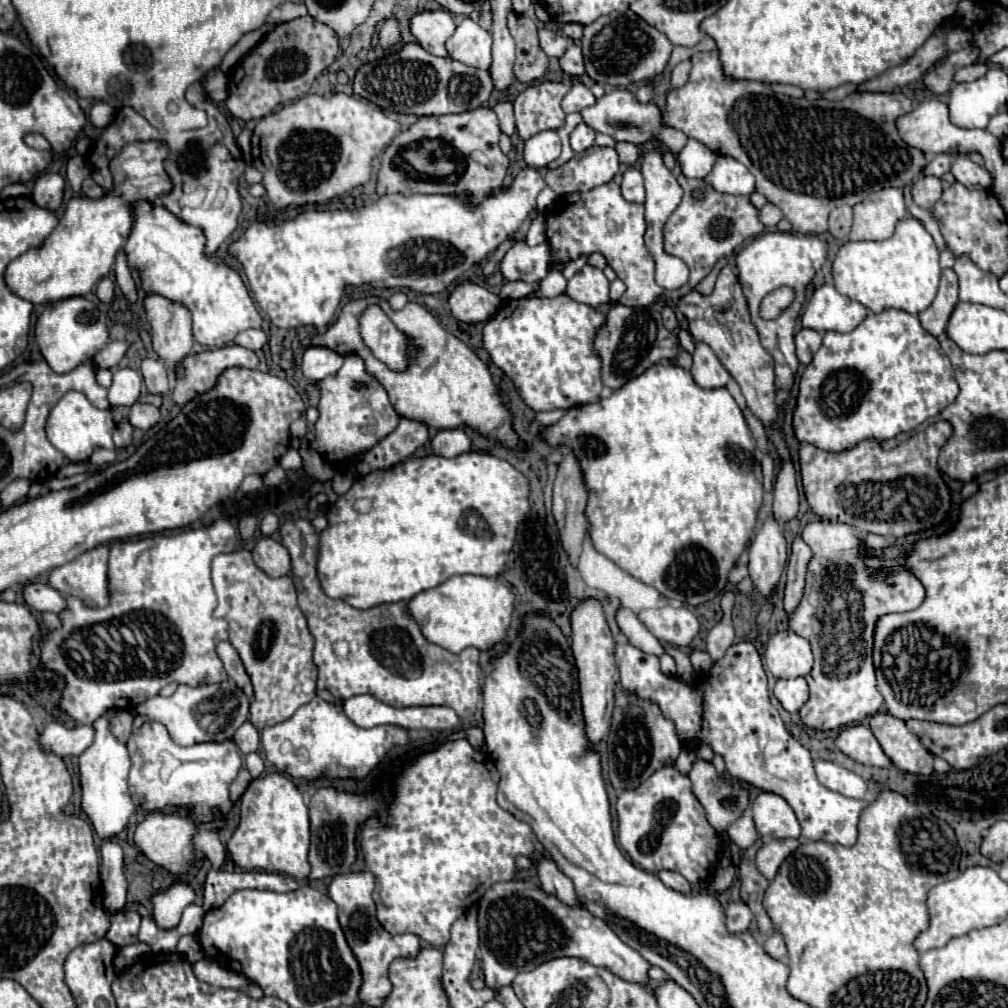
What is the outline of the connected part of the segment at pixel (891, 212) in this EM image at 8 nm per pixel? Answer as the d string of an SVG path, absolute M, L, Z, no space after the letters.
M881 189L853 207L851 241L881 241L891 237L897 221L907 217L903 191Z

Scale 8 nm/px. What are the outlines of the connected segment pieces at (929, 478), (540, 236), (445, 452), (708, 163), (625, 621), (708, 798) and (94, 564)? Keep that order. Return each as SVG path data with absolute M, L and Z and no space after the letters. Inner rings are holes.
M937 421L889 451L883 451L875 439L839 453L802 444L798 457L805 497L821 519L847 523L865 533L905 537L939 525L951 507L949 489L937 471L937 455L949 435L951 425Z
M537 213L537 217L531 221L531 227L527 231L527 245L539 245L543 241L547 241L545 237L545 215Z
M447 429L447 431L439 431L433 437L433 443L431 445L433 445L433 451L437 455L457 457L457 455L465 453L471 447L471 439L461 429Z
M689 139L681 153L677 155L677 161L685 177L705 177L713 169L715 157L717 155L711 149L707 149L701 141Z
M619 607L617 613L615 613L615 621L617 621L621 633L629 639L631 645L643 649L645 653L657 655L657 657L665 653L663 647L661 647L661 643L657 641L657 637L637 619L637 615L631 609Z
M695 759L689 779L693 795L703 805L707 821L717 833L727 831L727 827L747 811L749 791L739 781L717 777L711 763Z
M107 545L85 551L77 561L55 567L49 573L49 585L63 595L79 597L89 607L105 607L109 603L107 557Z

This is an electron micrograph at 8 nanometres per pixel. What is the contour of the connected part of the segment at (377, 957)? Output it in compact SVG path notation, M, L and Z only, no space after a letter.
M349 873L349 875L337 875L329 883L329 897L339 907L339 923L343 927L345 939L361 967L363 983L359 989L359 1001L371 1007L381 1007L385 999L391 993L391 981L389 981L389 965L391 961L403 957L403 959L415 959L421 951L421 939L415 935L389 935L381 923L375 917L375 903L371 899L373 893L373 875L371 873Z

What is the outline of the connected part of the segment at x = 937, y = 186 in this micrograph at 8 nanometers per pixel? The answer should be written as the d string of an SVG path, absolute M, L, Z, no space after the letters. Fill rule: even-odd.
M925 175L913 183L911 197L919 207L931 209L935 205L935 201L941 197L941 191L943 191L943 181L933 175Z

